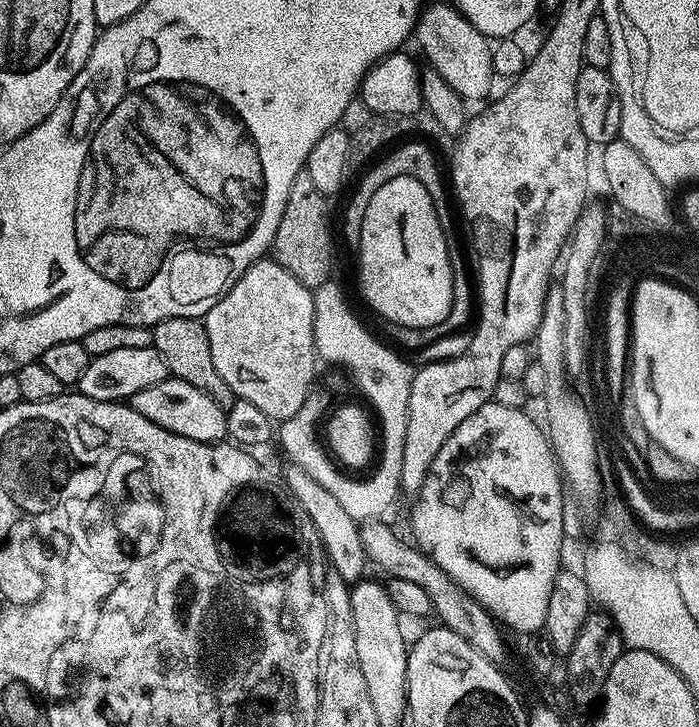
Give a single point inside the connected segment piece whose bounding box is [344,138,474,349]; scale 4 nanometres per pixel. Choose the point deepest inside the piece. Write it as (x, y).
(415, 160)

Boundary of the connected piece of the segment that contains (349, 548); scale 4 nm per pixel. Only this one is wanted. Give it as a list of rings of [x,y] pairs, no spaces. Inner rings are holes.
[[[293,462],[287,466],[288,468],[284,472],[286,484],[307,516],[312,518],[315,526],[313,529],[319,538],[321,546],[323,544],[328,554],[334,568],[332,569],[333,573],[349,584],[363,579],[364,570],[366,566],[368,567],[368,559],[361,544],[358,522],[343,509],[342,504],[338,502],[334,494],[324,484],[316,482],[308,471]]]

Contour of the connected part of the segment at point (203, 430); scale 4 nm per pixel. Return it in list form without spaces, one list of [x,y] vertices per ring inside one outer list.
[[[169,378],[158,382],[158,386],[148,386],[146,390],[138,390],[130,401],[132,408],[138,410],[144,418],[150,418],[167,432],[172,432],[182,438],[197,440],[202,444],[214,444],[223,441],[228,436],[226,414],[219,408],[218,402],[198,390],[197,386],[179,378]]]

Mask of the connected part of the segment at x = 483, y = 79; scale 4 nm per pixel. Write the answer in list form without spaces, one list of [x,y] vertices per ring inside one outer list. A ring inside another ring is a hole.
[[[455,3],[432,4],[425,12],[423,9],[416,21],[414,36],[415,39],[420,39],[420,44],[424,47],[425,54],[432,59],[432,62],[430,62],[431,67],[436,69],[465,101],[472,102],[472,100],[480,100],[491,90],[494,73],[492,63],[490,62],[489,37],[483,36]]]

